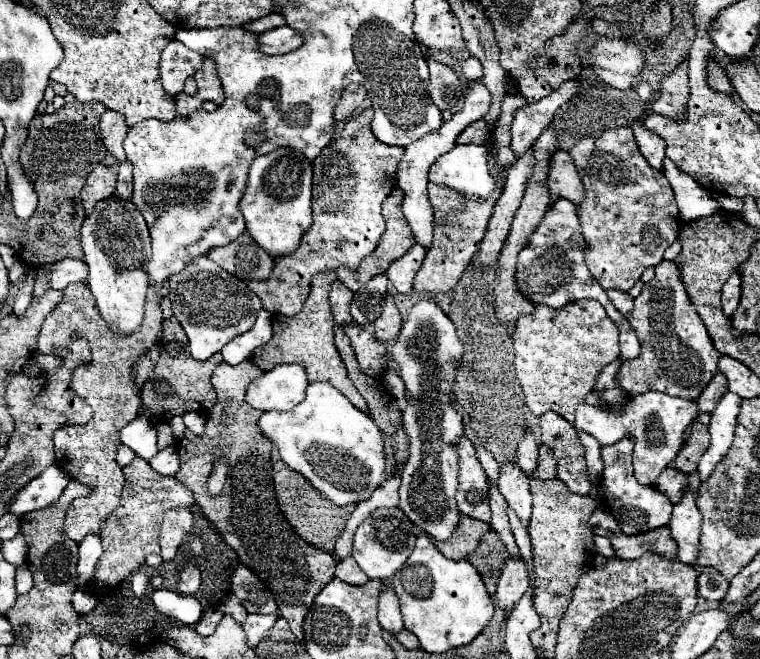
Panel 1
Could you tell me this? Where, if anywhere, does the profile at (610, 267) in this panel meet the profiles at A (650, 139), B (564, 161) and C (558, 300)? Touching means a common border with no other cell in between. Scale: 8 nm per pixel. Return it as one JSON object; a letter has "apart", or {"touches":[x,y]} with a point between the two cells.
{"A":{"touches":[641,152]},"B":{"touches":[579,177]},"C":{"touches":[583,252]}}

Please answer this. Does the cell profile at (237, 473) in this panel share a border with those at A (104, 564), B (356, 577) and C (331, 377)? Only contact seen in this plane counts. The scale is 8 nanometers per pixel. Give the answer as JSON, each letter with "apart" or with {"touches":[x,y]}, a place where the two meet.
{"A":{"touches":[186,487]},"B":{"touches":[335,567]},"C":{"touches":[257,365]}}

